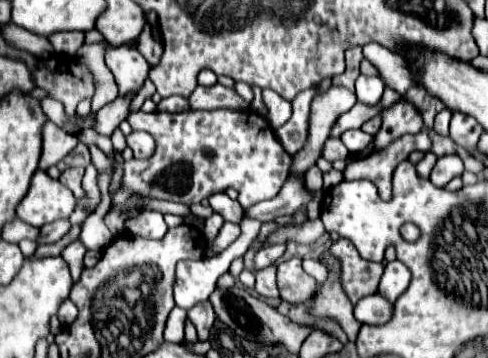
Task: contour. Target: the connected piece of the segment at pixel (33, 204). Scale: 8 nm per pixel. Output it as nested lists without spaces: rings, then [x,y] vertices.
[[[35,171],[27,195],[17,205],[17,217],[33,227],[67,219],[75,209],[75,197],[61,181],[51,179],[45,171]]]

